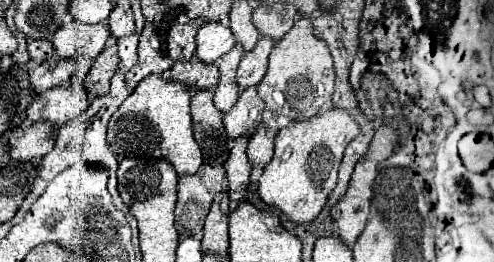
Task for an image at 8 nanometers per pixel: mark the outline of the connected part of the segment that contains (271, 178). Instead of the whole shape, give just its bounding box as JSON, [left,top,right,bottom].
[258,108,360,224]

